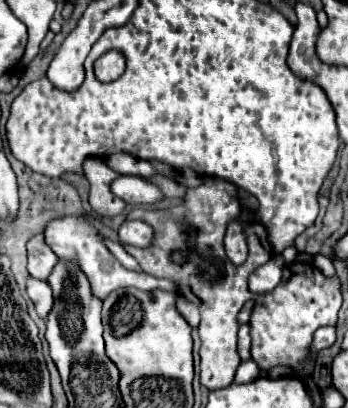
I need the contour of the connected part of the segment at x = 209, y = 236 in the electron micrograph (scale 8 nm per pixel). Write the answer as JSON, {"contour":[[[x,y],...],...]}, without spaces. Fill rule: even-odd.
{"contour":[[[204,177],[202,185],[196,189],[186,191],[186,203],[174,209],[160,209],[160,211],[144,211],[134,209],[128,219],[140,219],[154,227],[156,241],[148,249],[124,247],[140,267],[154,275],[178,281],[180,293],[186,293],[186,287],[202,301],[200,315],[202,321],[198,325],[198,333],[202,339],[200,347],[200,379],[210,391],[224,389],[234,381],[240,357],[238,357],[238,313],[246,301],[254,299],[256,295],[248,289],[248,275],[264,265],[272,257],[272,247],[266,239],[266,231],[260,223],[252,223],[246,227],[246,239],[250,247],[250,255],[244,265],[236,267],[224,253],[224,233],[232,219],[240,215],[238,203],[238,187],[230,181],[222,181],[218,177]]]}

